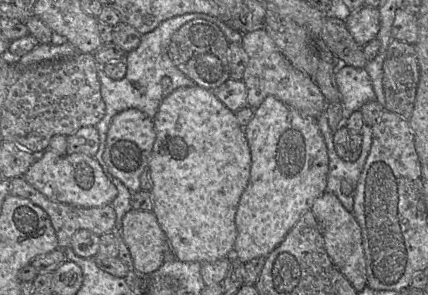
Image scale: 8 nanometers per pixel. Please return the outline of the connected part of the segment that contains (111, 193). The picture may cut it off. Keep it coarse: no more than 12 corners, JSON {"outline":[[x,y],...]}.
{"outline":[[81,153],[37,155],[23,179],[51,201],[111,205],[118,193]]}

